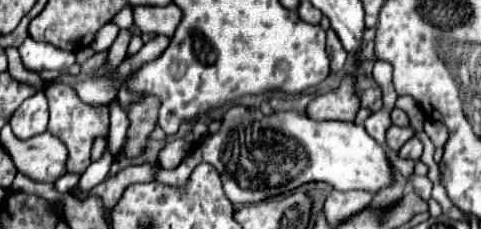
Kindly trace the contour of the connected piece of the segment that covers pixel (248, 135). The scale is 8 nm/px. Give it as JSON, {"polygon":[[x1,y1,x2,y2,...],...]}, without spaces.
{"polygon":[[243,105,229,109,227,115,223,117,221,131,217,135,209,135,203,143,199,143,195,153,189,155,175,171,163,171,159,167,155,171,155,181,177,187,177,181,183,181,203,161,211,163,219,171,227,199,231,199,231,203,241,203,241,205,257,203,257,201,263,201,263,199,269,199,281,193,289,193,309,181,325,181,337,191,361,189,361,191,369,191,375,195,377,191,389,187,395,175,395,169,387,159,385,147,379,145,365,131,363,125,343,123,343,121,311,121,305,113,297,113,297,111,279,111,279,113,265,117,263,113,243,107]]}

